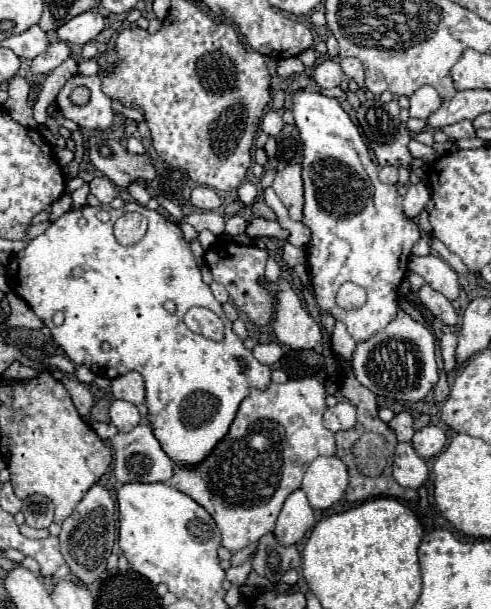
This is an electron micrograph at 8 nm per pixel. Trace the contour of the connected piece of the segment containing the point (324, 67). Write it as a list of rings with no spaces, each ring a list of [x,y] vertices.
[[[325,60],[319,66],[315,66],[313,80],[315,80],[315,84],[319,88],[335,88],[343,80],[343,70],[341,70],[341,66],[337,62]]]

